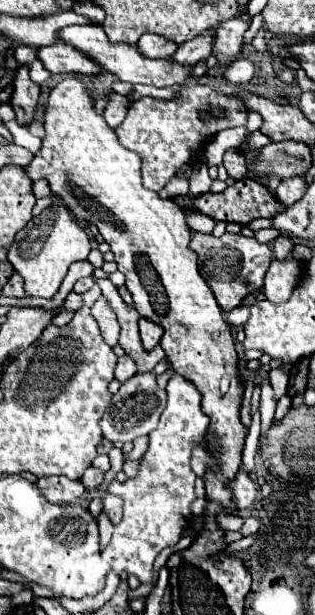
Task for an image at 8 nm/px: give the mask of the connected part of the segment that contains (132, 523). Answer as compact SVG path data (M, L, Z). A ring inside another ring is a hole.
M177 372L171 374L167 384L167 408L159 418L159 426L149 434L149 448L139 462L135 478L125 482L111 480L107 494L121 496L123 518L115 526L109 546L103 550L111 568L121 574L133 574L141 584L155 584L153 562L159 552L171 544L177 544L191 520L191 504L197 498L193 492L195 472L191 470L191 452L203 442L209 430L209 418L201 410L201 394L193 382L185 380Z

